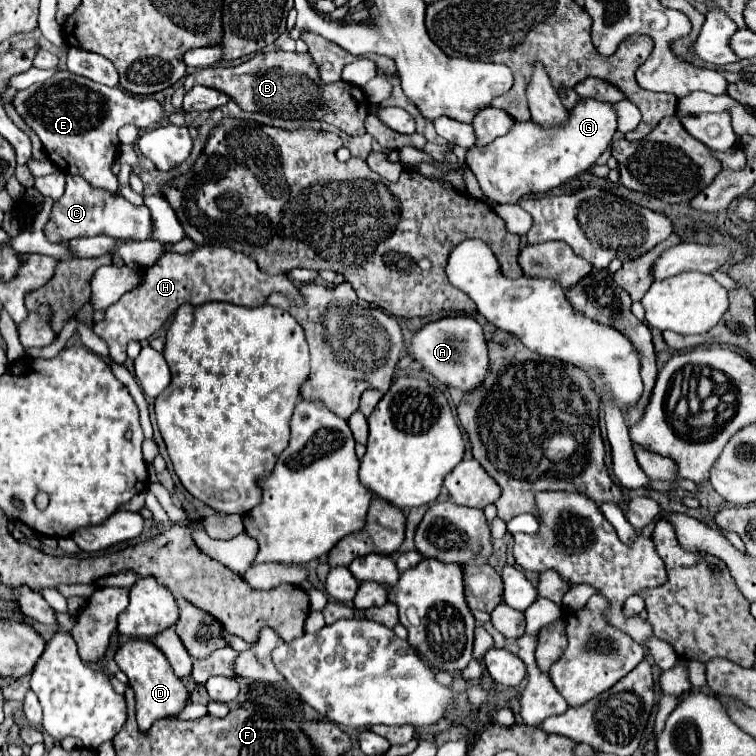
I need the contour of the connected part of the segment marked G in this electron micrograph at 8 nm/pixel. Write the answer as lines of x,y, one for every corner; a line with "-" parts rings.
581,98
569,110
563,126
545,128
531,120
513,122
511,130
505,136
495,138
489,146
467,150
467,164
491,202
515,204
525,194
545,192
595,166
597,158
609,148
615,130
617,114
613,104

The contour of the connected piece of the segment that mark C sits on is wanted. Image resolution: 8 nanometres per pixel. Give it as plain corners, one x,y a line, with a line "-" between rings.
67,174
65,194
53,202
51,216
43,226
43,232
49,242
65,242
71,238
97,234
107,234
113,238
147,240
151,236
151,216
147,206
135,206
117,192
95,190
95,186
91,186
85,178

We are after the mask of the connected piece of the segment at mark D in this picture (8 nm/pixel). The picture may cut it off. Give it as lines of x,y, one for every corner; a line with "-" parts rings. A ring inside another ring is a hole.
127,640
115,652
115,662
121,668
121,672
127,674
129,686
135,690
137,724
139,724
141,732
147,732
155,720
177,714
187,706
189,692
187,692
185,684
173,674
173,668
171,668
169,660
165,658
165,654
153,642

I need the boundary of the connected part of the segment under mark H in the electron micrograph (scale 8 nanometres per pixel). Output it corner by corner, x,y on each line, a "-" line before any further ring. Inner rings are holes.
197,246
189,254
163,254
155,266
141,270
141,284
111,304
105,310
105,318
93,328
95,334
109,344
111,360
119,364
125,362
125,348
131,340
149,340
185,302
194,306
207,302
231,302
255,308
263,306
271,292
283,292
301,302
297,286
287,276
269,276
261,272
247,254
225,246

